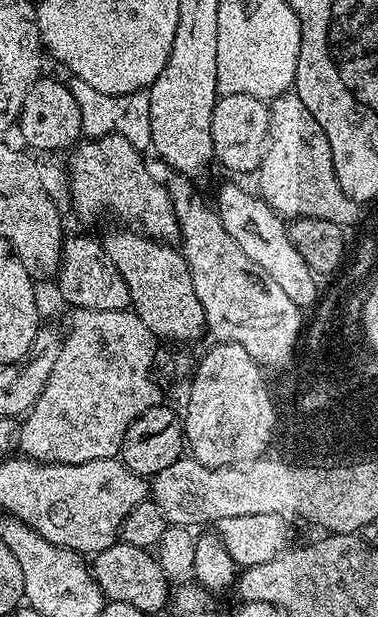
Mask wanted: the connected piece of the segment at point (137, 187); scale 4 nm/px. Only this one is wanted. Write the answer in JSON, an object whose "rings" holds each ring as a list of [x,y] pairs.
{"rings":[[[114,135],[86,138],[69,156],[70,200],[80,219],[94,220],[107,212],[115,216],[118,222],[152,240],[174,242],[179,239],[178,219],[169,187],[150,173],[144,158],[146,156],[128,139]]]}

